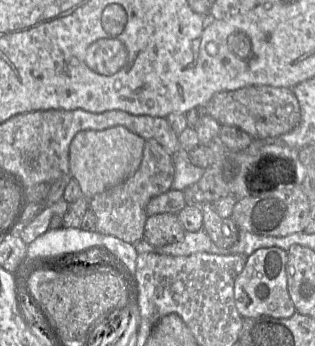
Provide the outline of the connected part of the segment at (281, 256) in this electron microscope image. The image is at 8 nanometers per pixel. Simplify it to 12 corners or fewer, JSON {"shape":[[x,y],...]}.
{"shape":[[260,248],[234,283],[243,318],[289,318],[287,251]]}

